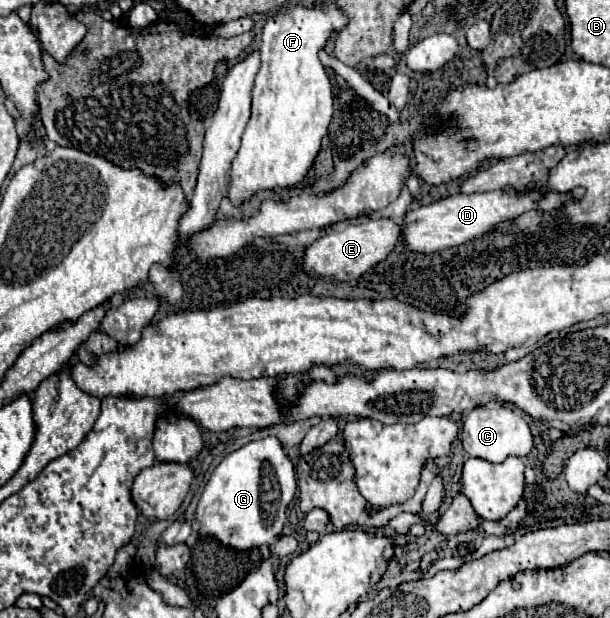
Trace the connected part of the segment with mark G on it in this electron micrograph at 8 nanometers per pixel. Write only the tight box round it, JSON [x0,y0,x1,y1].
[197,436,295,550]

